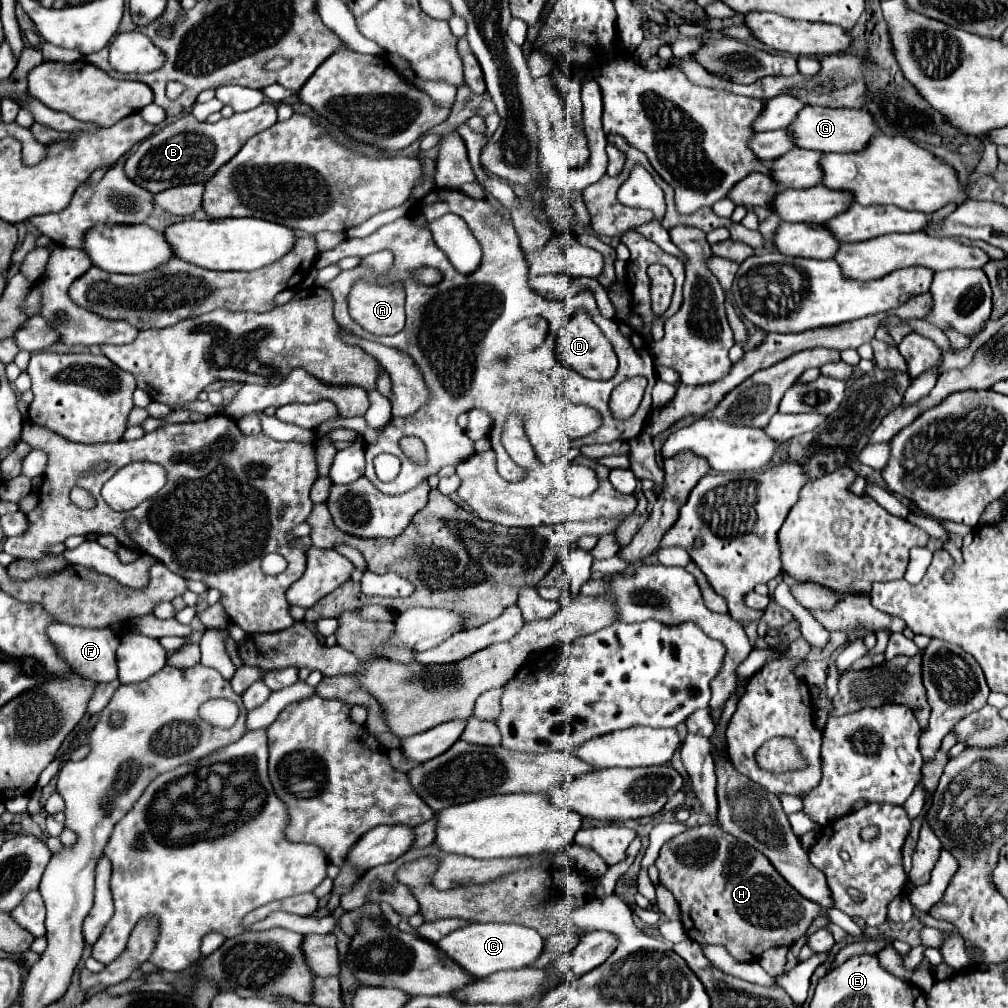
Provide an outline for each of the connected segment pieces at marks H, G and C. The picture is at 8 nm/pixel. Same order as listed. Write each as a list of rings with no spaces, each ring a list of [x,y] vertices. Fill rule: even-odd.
[[[717,824],[673,836],[663,844],[655,866],[679,902],[687,936],[699,944],[723,944],[739,962],[753,962],[769,948],[795,942],[821,914],[821,906],[793,890],[759,850],[725,834]]]
[[[805,106],[795,120],[791,122],[789,136],[793,144],[799,148],[809,148],[817,152],[853,153],[865,148],[865,142],[877,132],[873,120],[865,110],[851,110],[851,108],[823,108],[823,106]]]
[[[467,924],[459,930],[453,930],[451,934],[443,936],[437,942],[437,948],[445,952],[449,958],[453,958],[467,974],[473,978],[485,978],[497,970],[485,970],[485,968],[525,968],[537,960],[537,956],[543,950],[543,938],[527,926],[521,924]]]

